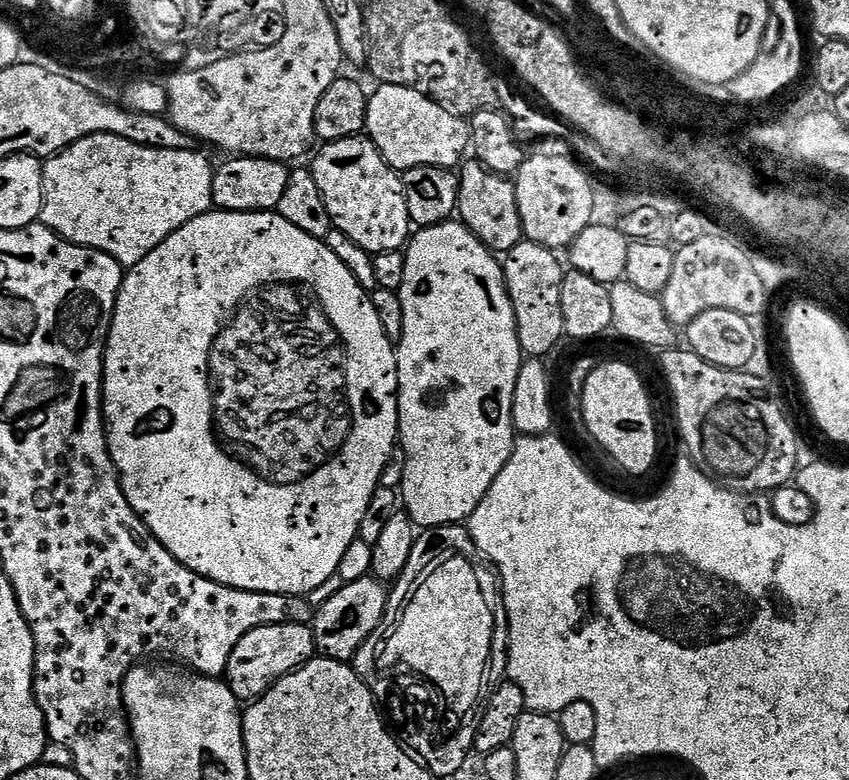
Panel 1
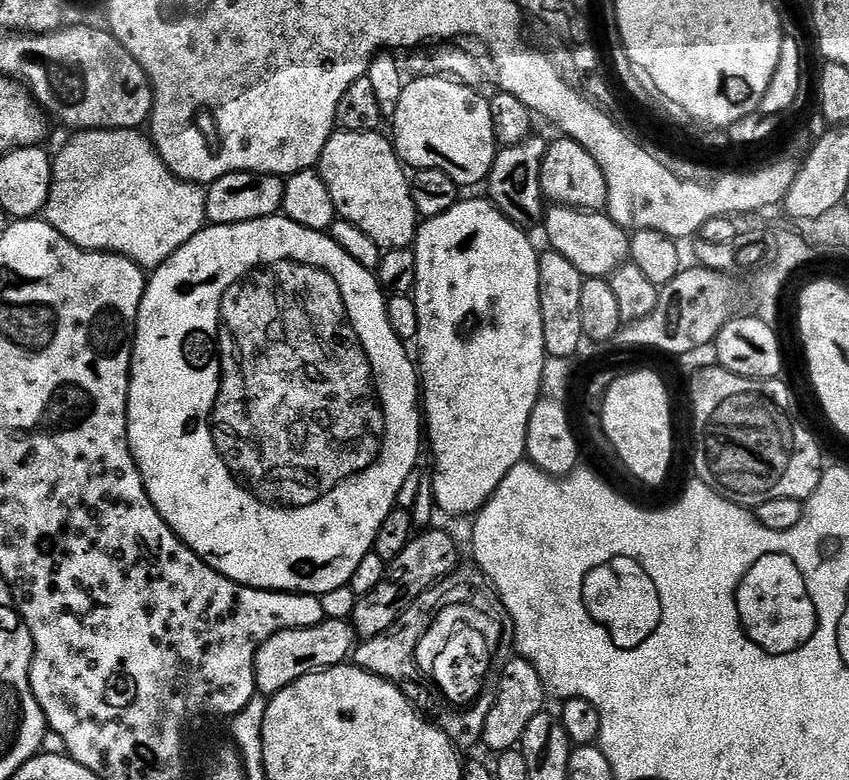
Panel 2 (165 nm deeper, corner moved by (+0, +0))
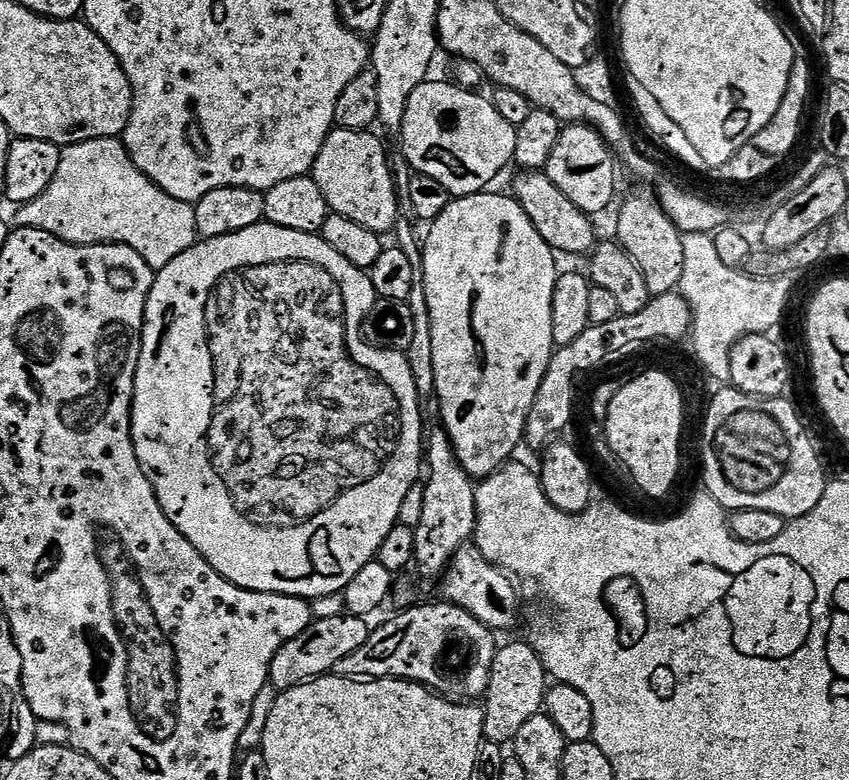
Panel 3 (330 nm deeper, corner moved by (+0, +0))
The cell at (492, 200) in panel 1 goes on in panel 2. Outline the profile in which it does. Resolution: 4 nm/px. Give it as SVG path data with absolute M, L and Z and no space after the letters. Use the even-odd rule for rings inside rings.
M533 135L521 144L509 144L496 153L496 161L486 181L487 199L517 227L532 230L546 215L546 200L540 191L540 162L548 152L549 141Z

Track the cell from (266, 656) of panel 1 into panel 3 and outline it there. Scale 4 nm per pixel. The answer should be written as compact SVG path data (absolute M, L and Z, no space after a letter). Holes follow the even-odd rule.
M351 614L317 619L305 632L298 634L298 638L290 638L290 642L283 644L278 654L274 654L268 671L271 687L276 690L293 688L318 676L329 675L342 658L350 658L358 646L366 643L370 631L368 623L365 617Z

